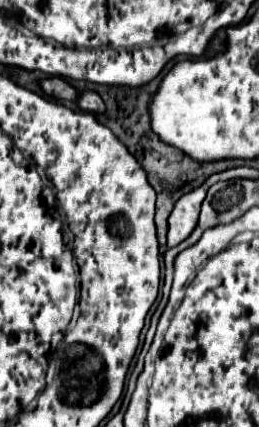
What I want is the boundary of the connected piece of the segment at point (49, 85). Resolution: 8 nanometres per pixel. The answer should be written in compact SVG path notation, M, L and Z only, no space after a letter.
M43 78L39 80L39 86L45 94L59 98L59 100L75 100L77 92L71 84L67 84L63 78Z

